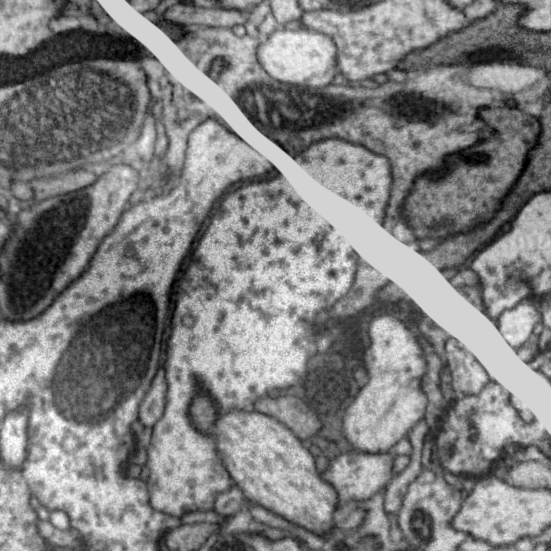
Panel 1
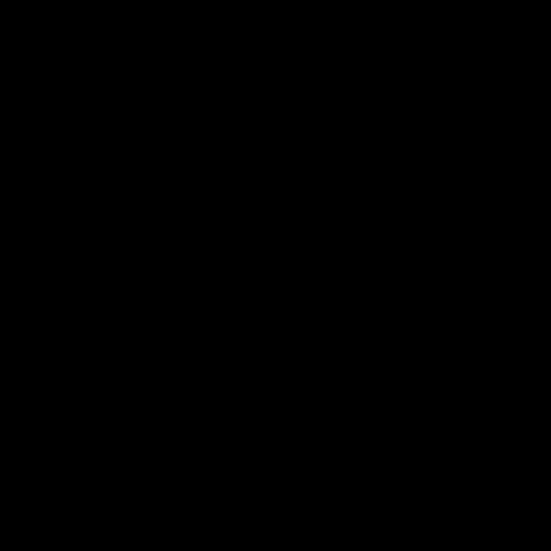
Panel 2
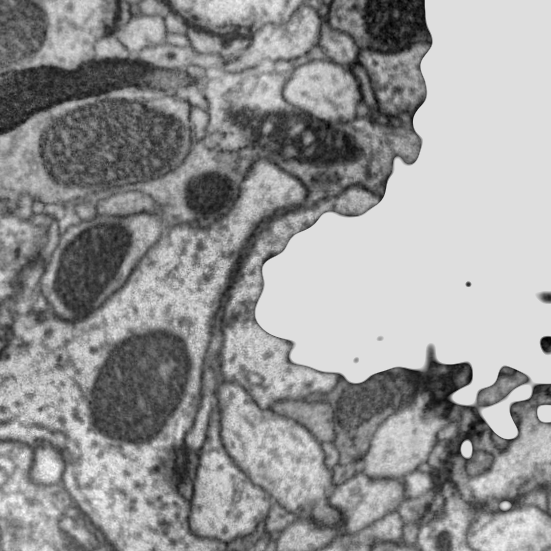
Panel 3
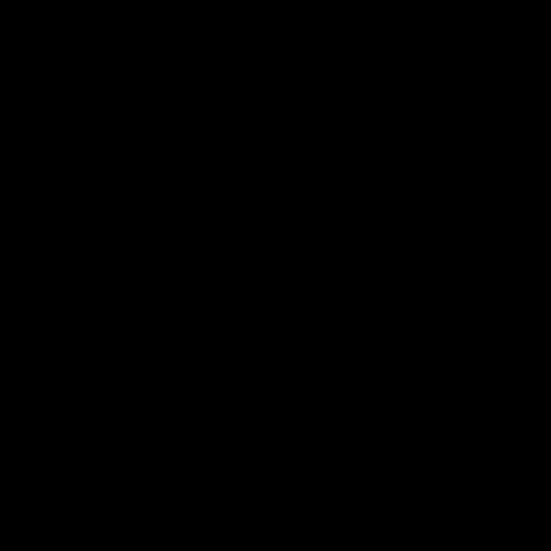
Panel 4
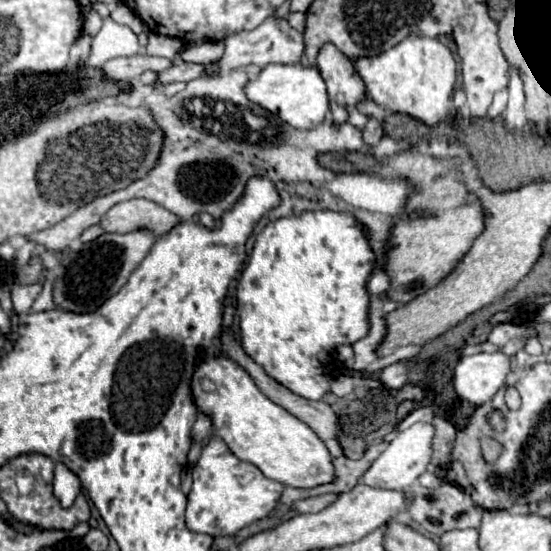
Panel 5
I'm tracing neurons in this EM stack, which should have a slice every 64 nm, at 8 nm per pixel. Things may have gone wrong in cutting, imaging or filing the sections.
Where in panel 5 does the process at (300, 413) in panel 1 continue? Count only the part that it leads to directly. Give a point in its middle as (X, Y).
(316, 415)

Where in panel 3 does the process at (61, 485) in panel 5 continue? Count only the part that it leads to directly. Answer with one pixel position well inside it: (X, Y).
(49, 469)

